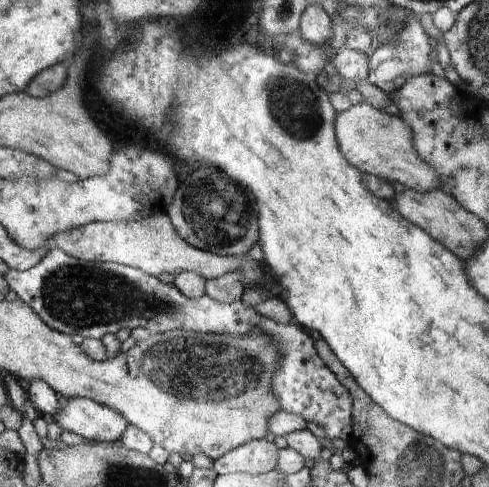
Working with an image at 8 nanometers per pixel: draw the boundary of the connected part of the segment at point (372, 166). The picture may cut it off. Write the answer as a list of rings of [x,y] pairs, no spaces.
[[[364,102],[352,104],[343,112],[336,112],[334,127],[342,155],[352,167],[360,169],[362,173],[372,173],[376,177],[402,183],[405,188],[422,193],[440,190],[440,175],[424,159],[418,157],[418,153],[414,151],[414,133],[400,116],[392,116]]]

